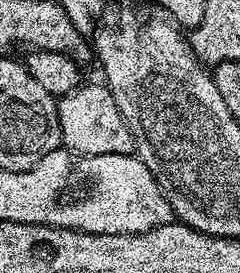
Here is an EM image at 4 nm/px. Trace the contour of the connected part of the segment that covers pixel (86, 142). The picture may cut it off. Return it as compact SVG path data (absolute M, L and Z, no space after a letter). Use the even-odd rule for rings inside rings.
M81 84L73 93L59 98L56 110L60 116L60 136L63 144L71 152L90 155L122 155L132 153L134 142L128 124L122 119L122 111L118 111L118 103L114 103L114 95L107 84Z

